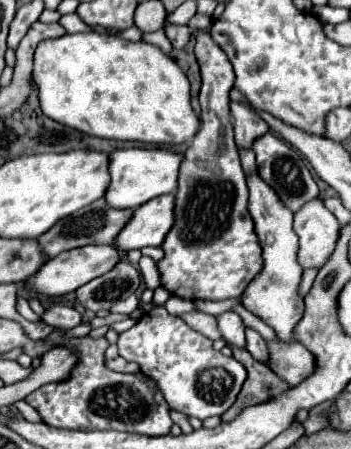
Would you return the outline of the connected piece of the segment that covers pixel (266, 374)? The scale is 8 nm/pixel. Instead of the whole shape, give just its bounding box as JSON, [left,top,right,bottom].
[221,348,289,422]

